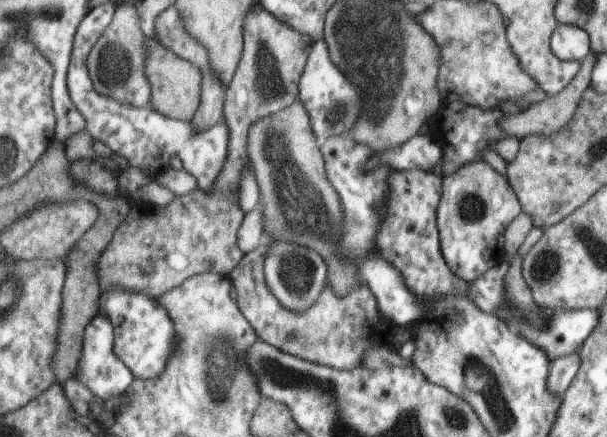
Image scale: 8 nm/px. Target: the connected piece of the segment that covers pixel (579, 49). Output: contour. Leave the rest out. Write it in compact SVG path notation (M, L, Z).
M559 24L549 41L549 49L563 61L581 61L588 54L587 32L570 24Z

